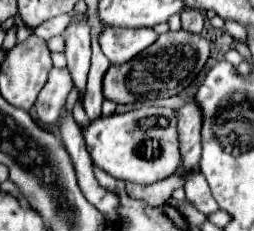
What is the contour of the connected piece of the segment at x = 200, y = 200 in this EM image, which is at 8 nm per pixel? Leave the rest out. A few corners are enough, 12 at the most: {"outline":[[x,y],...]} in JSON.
{"outline":[[192,174],[186,182],[186,198],[204,214],[218,204],[204,176]]}

